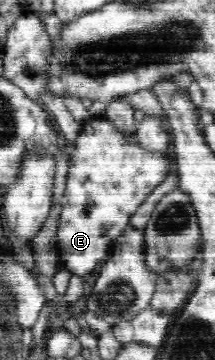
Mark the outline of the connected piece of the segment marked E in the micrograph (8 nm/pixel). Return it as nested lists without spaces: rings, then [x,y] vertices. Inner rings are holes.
[[[107,116],[83,121],[74,145],[56,246],[65,268],[71,274],[84,276],[108,258],[109,243],[129,228],[137,207],[165,181],[172,158],[145,151],[134,135],[127,138]]]

